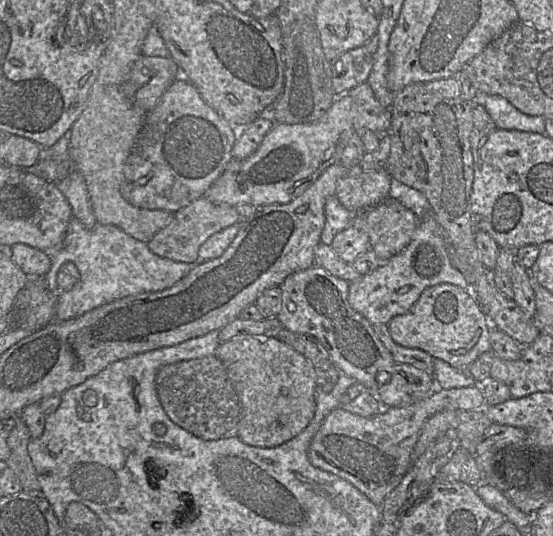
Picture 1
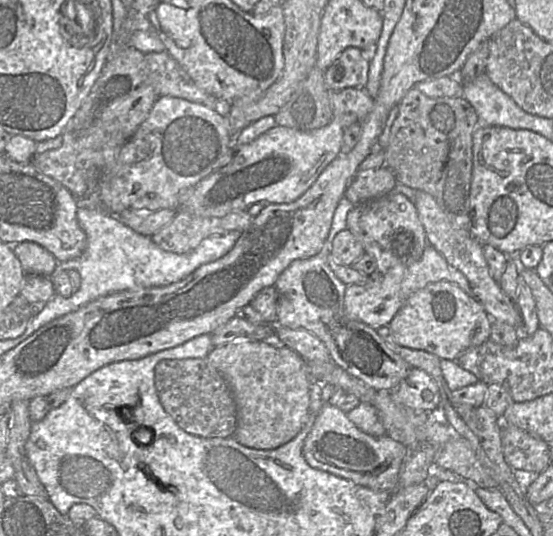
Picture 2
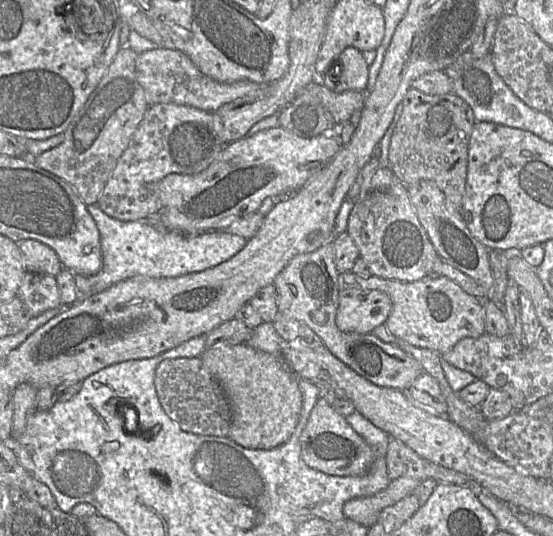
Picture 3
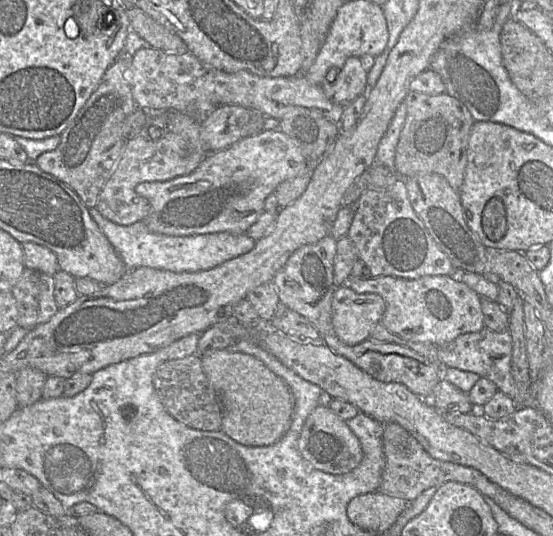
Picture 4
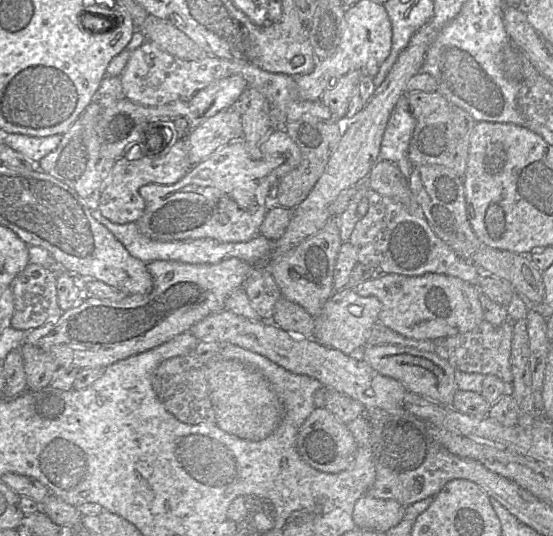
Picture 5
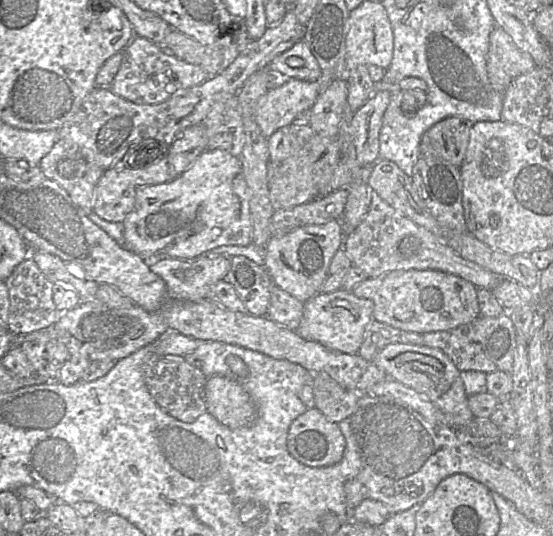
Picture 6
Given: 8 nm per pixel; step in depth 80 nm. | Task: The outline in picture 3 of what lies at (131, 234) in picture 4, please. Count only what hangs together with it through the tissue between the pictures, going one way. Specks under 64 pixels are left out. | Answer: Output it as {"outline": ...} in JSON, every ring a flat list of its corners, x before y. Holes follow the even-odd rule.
{"outline":[[96,204,87,205,87,211,98,228,102,251,102,267,100,271,94,275,87,276,89,281,88,296,102,292,110,286,134,276,173,278,201,272,229,260,241,251,247,243,247,239,225,231,208,231,197,235,185,235,163,230,149,224,147,221,121,221,105,214]]}

